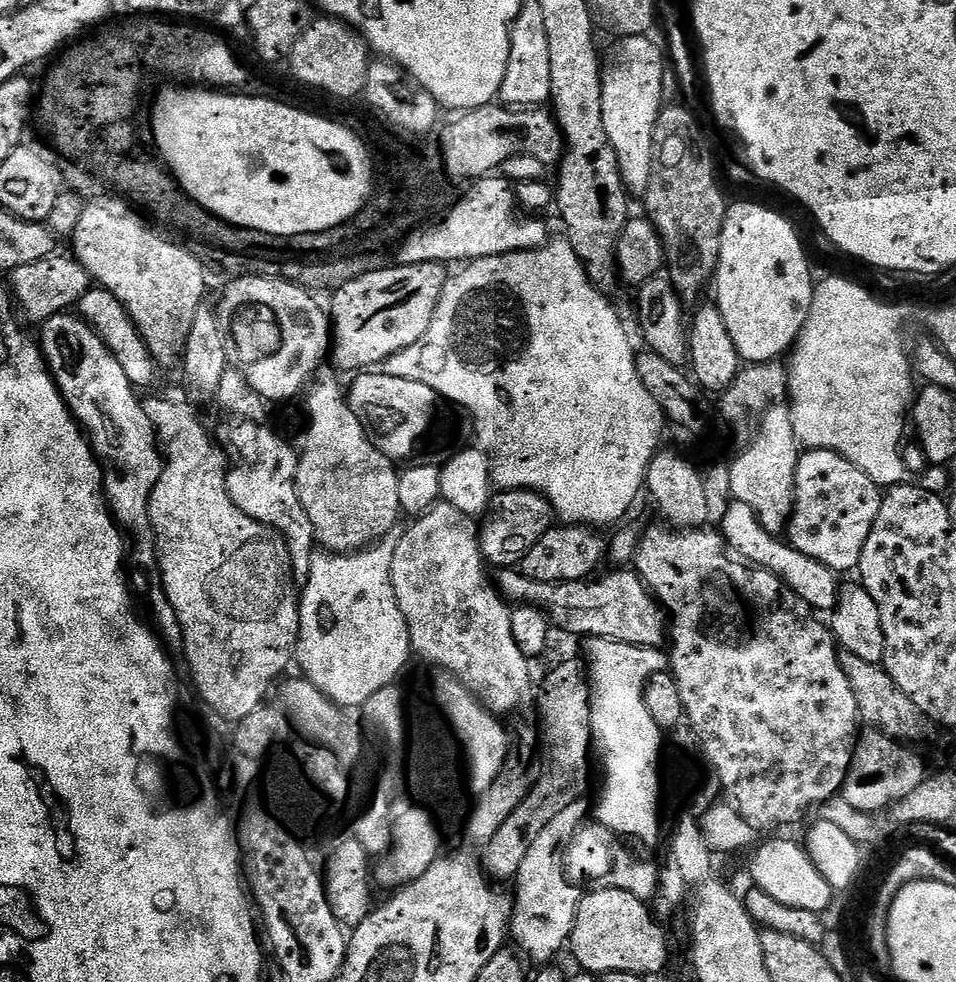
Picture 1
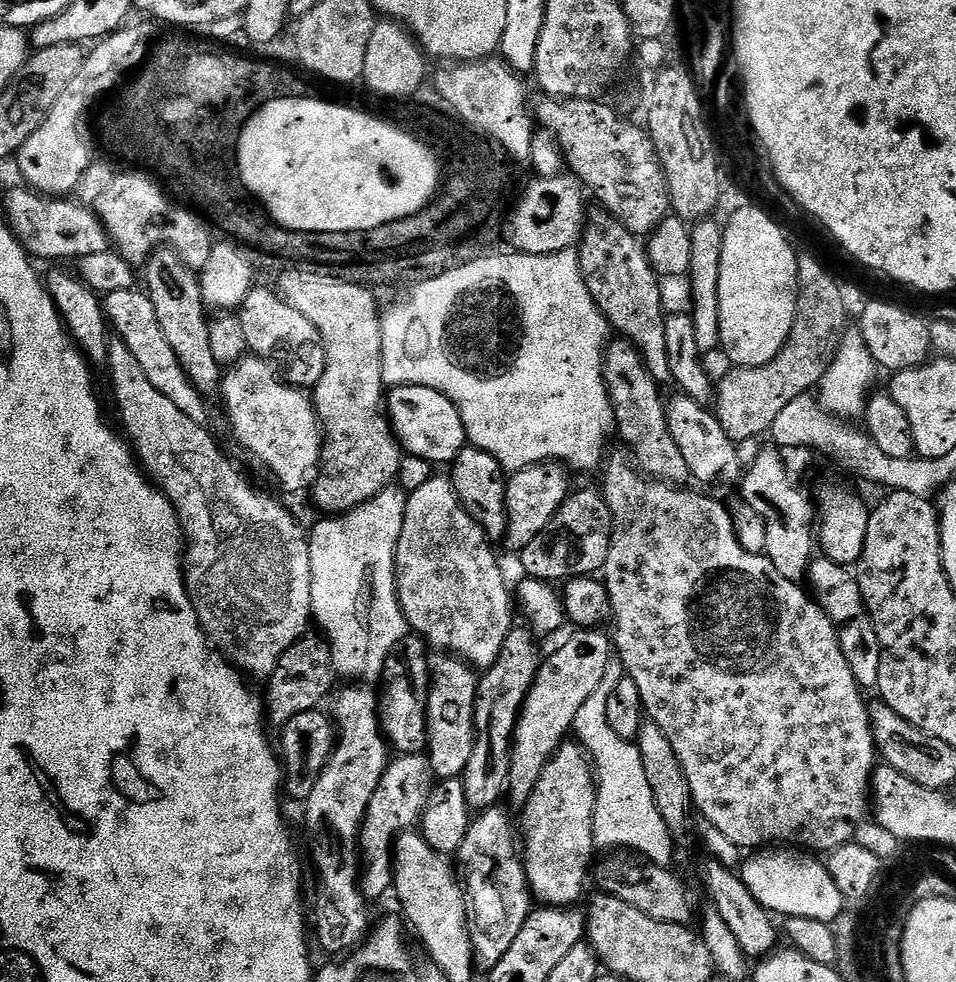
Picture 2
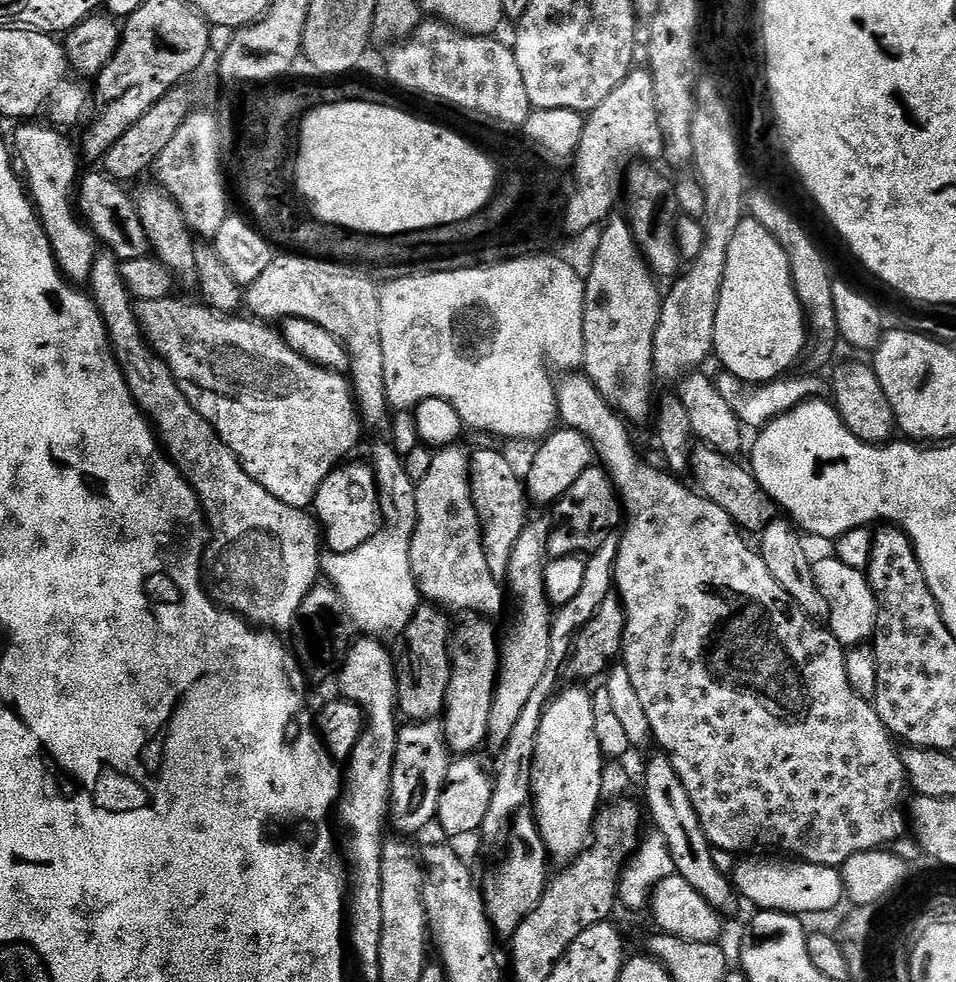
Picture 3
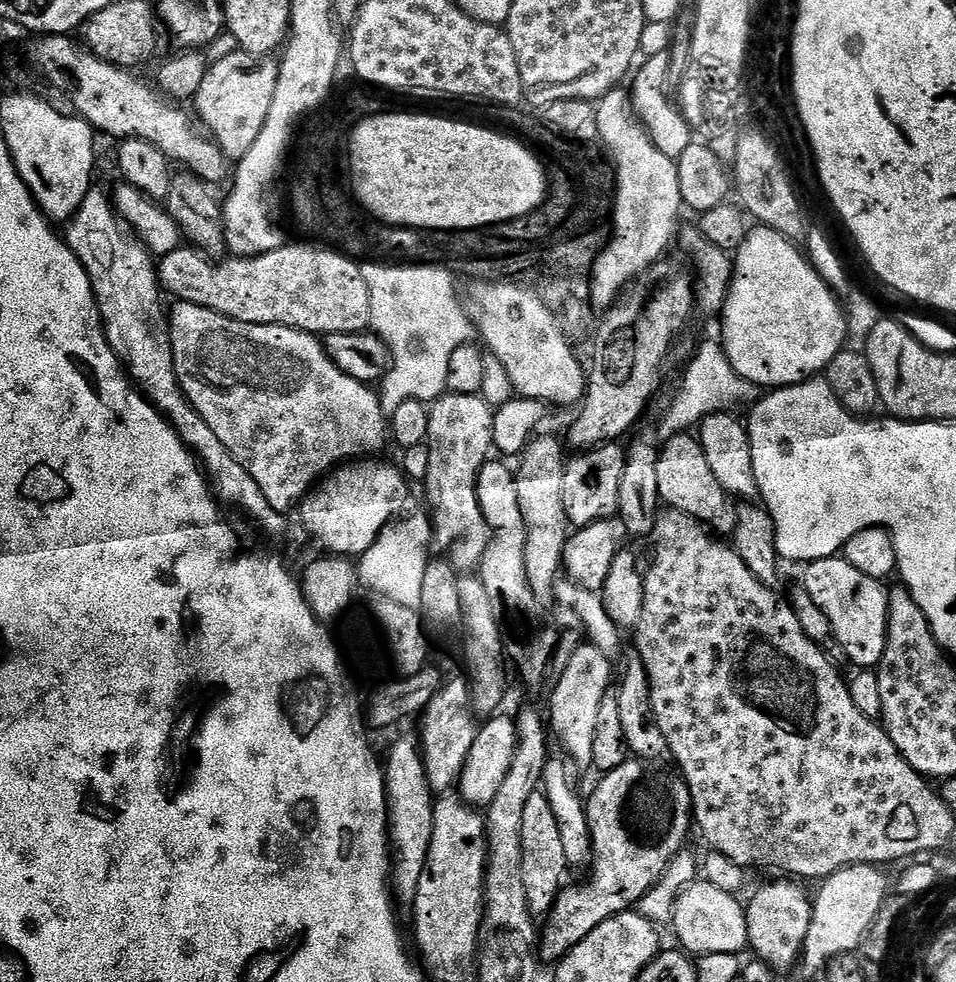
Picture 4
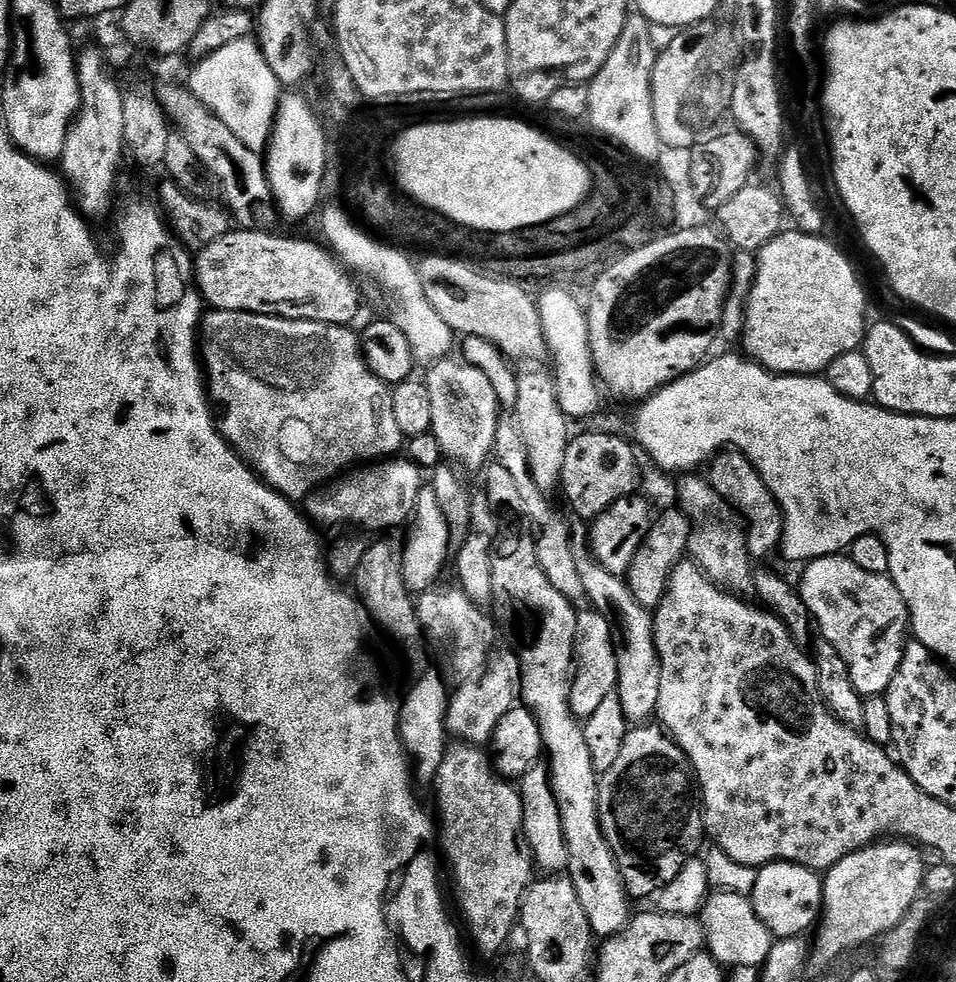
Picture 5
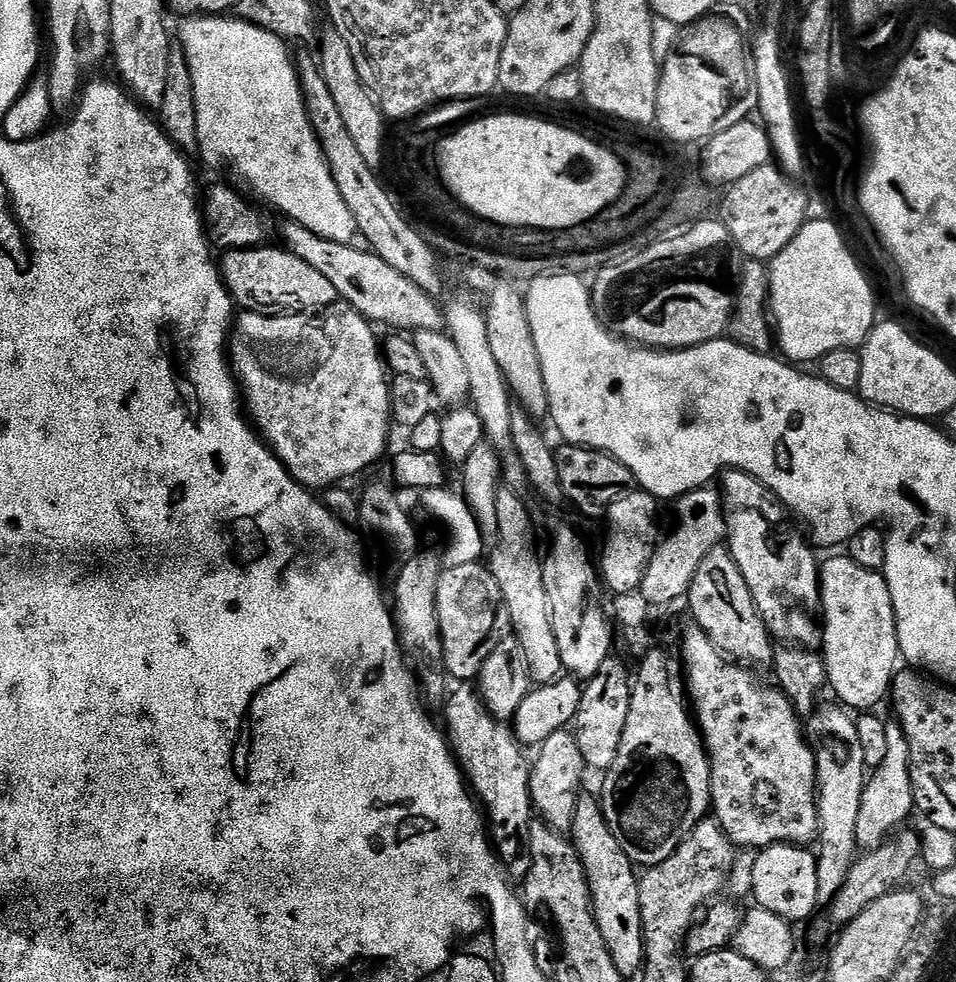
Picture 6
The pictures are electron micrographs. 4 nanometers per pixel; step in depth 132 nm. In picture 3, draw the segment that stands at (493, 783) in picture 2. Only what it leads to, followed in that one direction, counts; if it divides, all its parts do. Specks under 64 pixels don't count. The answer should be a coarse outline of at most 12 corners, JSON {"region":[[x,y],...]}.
{"region":[[533,517],[506,581],[514,622],[486,744],[501,752],[549,666],[551,519]]}

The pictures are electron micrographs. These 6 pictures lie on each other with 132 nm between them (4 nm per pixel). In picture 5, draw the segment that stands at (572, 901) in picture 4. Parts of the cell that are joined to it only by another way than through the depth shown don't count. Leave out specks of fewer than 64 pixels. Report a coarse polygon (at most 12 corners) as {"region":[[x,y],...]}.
{"region":[[636,726],[600,776],[602,834],[629,897],[705,843],[692,763]]}

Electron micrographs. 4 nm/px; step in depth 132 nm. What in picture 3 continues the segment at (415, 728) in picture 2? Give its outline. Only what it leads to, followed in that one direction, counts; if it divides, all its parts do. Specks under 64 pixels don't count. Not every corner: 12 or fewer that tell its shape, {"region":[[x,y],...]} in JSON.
{"region":[[421,603],[395,653],[398,708],[412,722],[444,711],[454,629]]}

